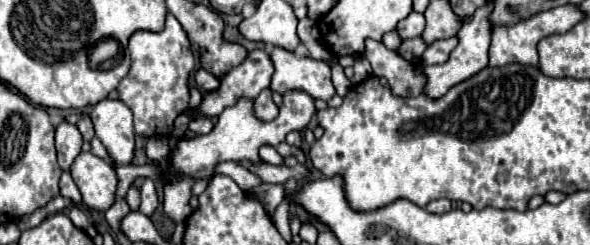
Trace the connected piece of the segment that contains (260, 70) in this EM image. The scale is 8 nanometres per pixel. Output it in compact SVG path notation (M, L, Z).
M265 50L249 52L247 60L235 66L221 78L217 90L207 92L197 108L197 116L219 116L225 108L235 104L239 96L255 98L263 88L269 88L273 76L273 64Z

